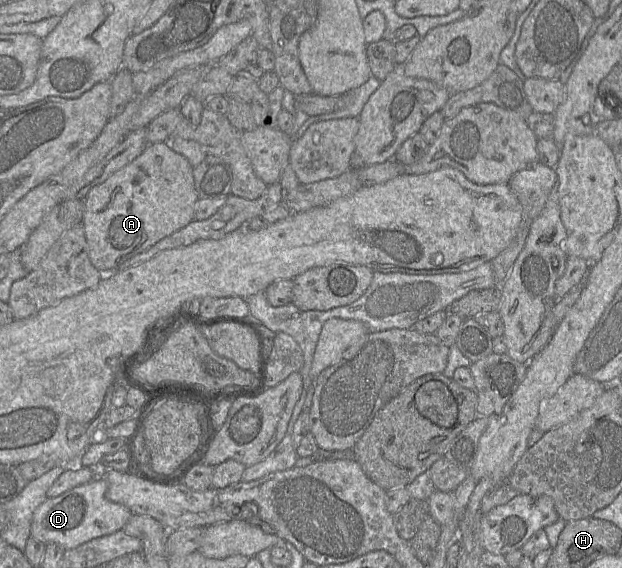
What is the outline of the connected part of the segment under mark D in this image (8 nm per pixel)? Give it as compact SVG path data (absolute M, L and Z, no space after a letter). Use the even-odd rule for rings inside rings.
M104 478L92 479L57 497L47 498L33 513L30 536L45 544L59 544L66 550L123 529L132 512L126 506L110 501L106 497L107 490L108 483Z

